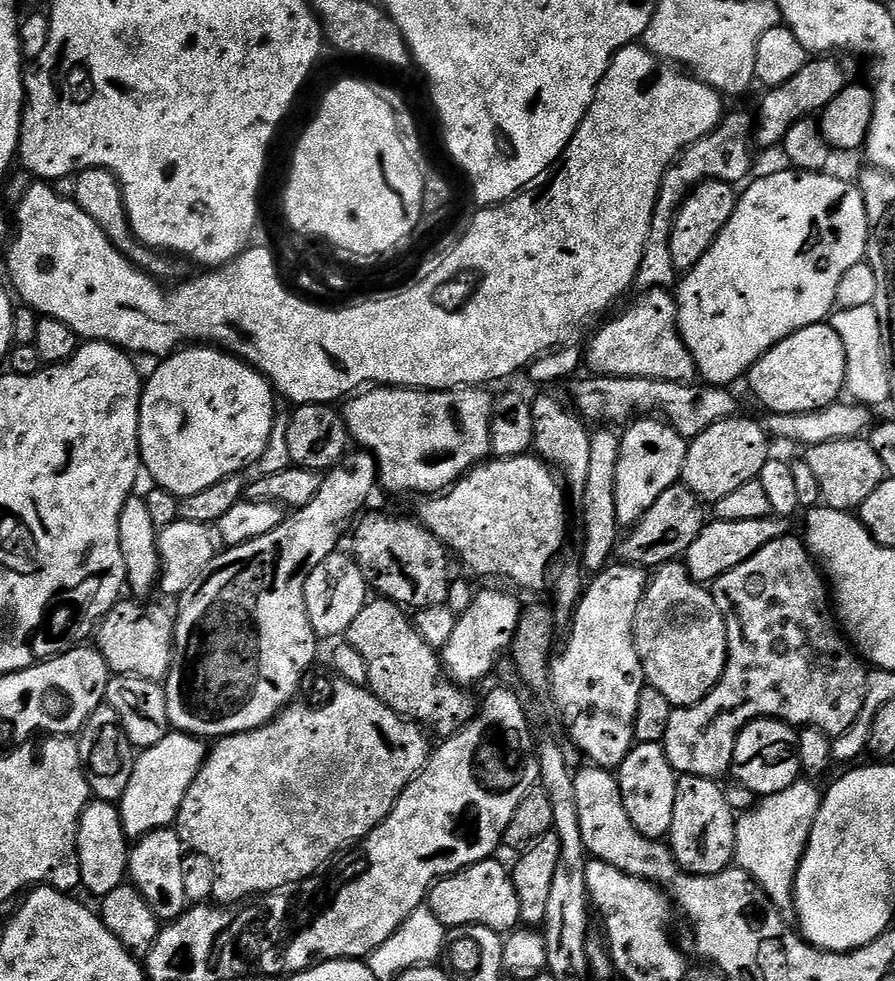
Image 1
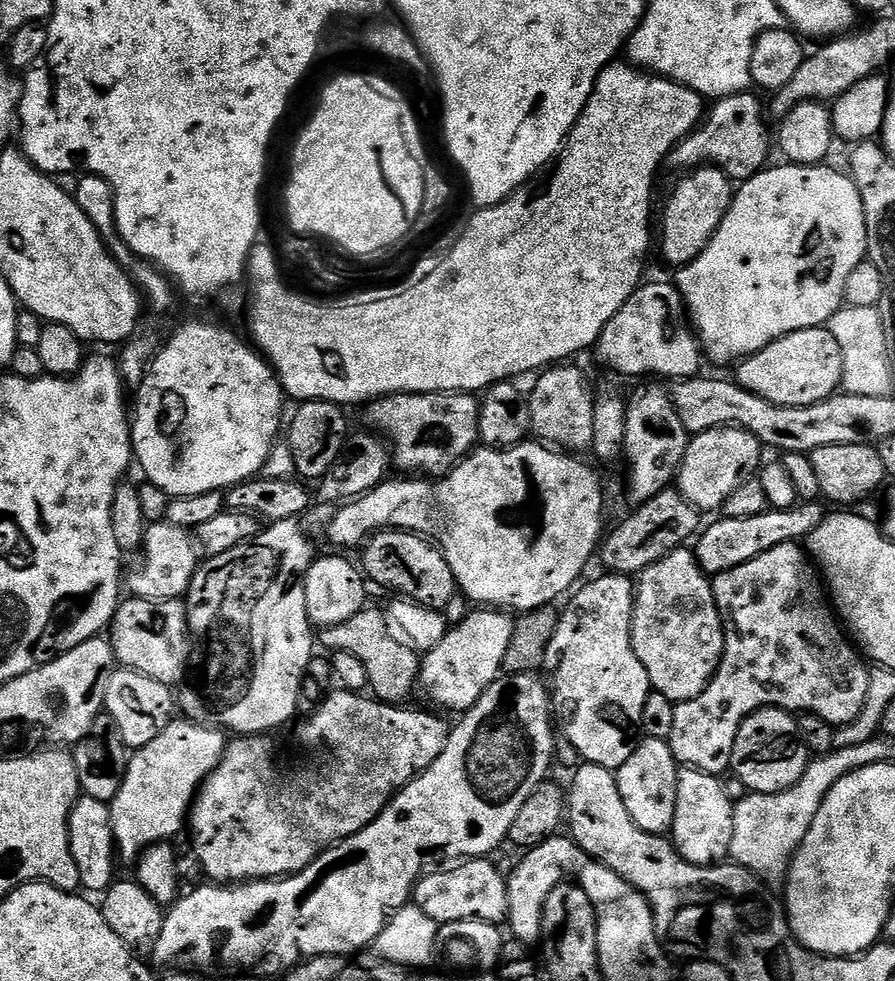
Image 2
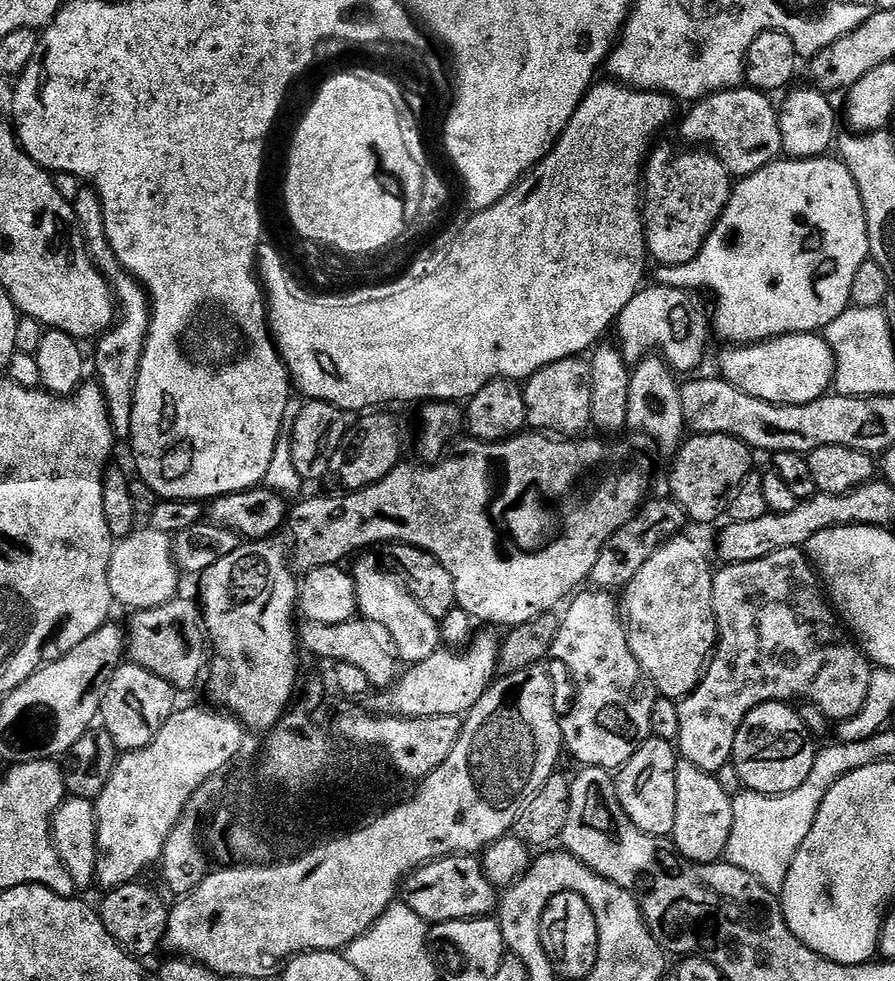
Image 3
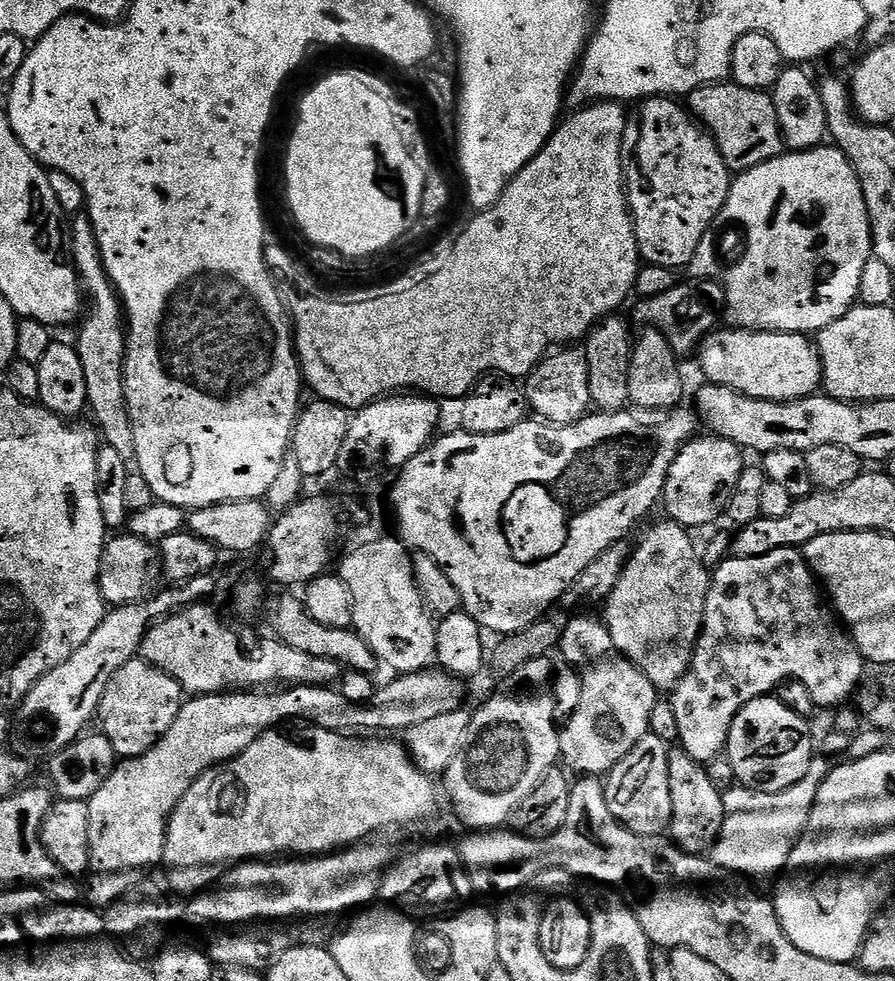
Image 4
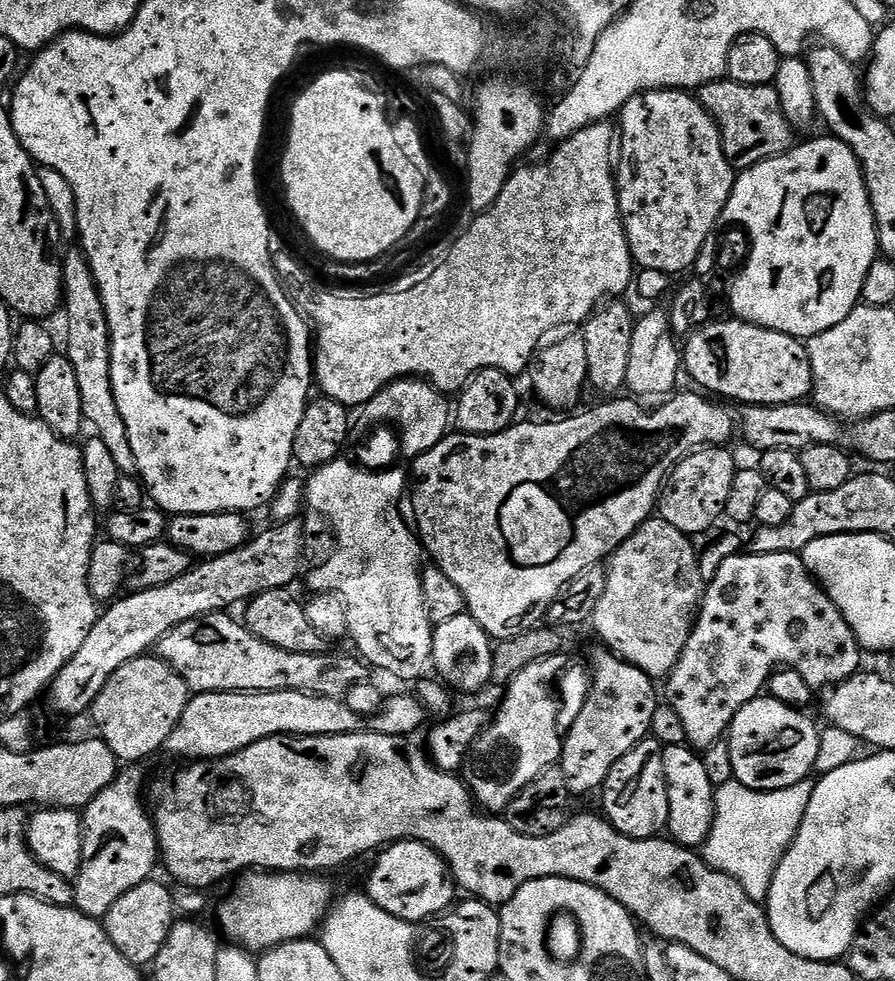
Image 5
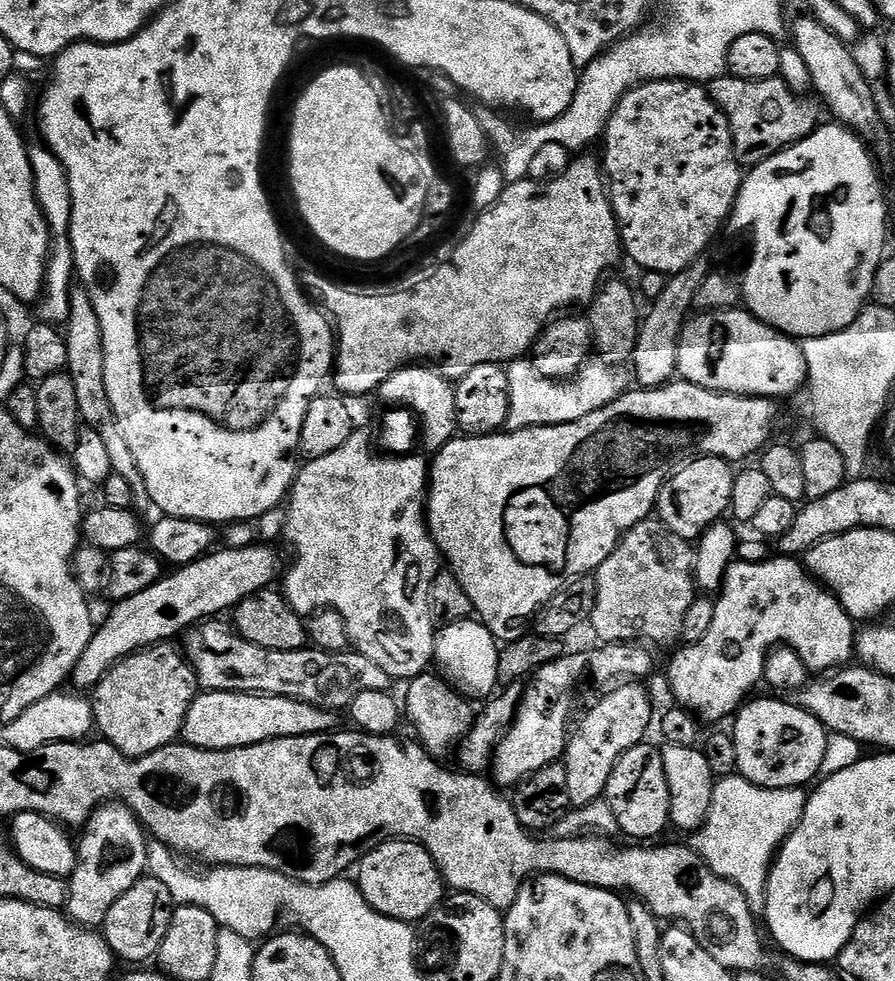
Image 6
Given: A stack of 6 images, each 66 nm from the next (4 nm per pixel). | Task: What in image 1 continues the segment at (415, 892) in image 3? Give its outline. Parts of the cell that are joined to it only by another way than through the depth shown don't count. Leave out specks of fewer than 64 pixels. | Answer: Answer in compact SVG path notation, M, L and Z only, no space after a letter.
M496 858L471 864L460 872L437 880L428 894L426 907L448 930L459 930L477 924L501 934L508 934L521 923L518 890L512 881L512 873L507 867L504 869Z

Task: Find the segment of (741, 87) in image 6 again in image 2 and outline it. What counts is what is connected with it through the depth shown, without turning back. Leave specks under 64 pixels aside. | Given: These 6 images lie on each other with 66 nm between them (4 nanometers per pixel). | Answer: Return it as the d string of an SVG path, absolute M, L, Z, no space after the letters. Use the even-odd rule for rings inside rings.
M751 91L739 92L715 101L707 109L700 125L686 134L668 155L667 163L683 170L695 170L705 166L722 168L728 179L743 182L758 175L769 163L768 124L764 121L766 108ZM768 160L768 161L767 161Z

